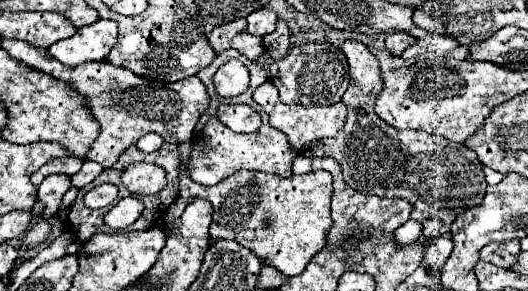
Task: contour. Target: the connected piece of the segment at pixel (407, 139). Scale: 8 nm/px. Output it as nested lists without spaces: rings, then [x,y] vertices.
[[[344,42],[342,52],[350,64],[350,84],[342,96],[342,102],[348,106],[346,124],[338,136],[310,142],[300,152],[314,158],[334,158],[342,166],[344,182],[358,192],[408,200],[414,206],[414,220],[434,218],[446,210],[452,210],[456,216],[478,206],[484,198],[486,180],[482,164],[474,152],[464,144],[450,142],[442,136],[418,130],[398,130],[380,120],[374,112],[376,96],[382,92],[380,64],[376,56],[372,56],[360,42]]]

